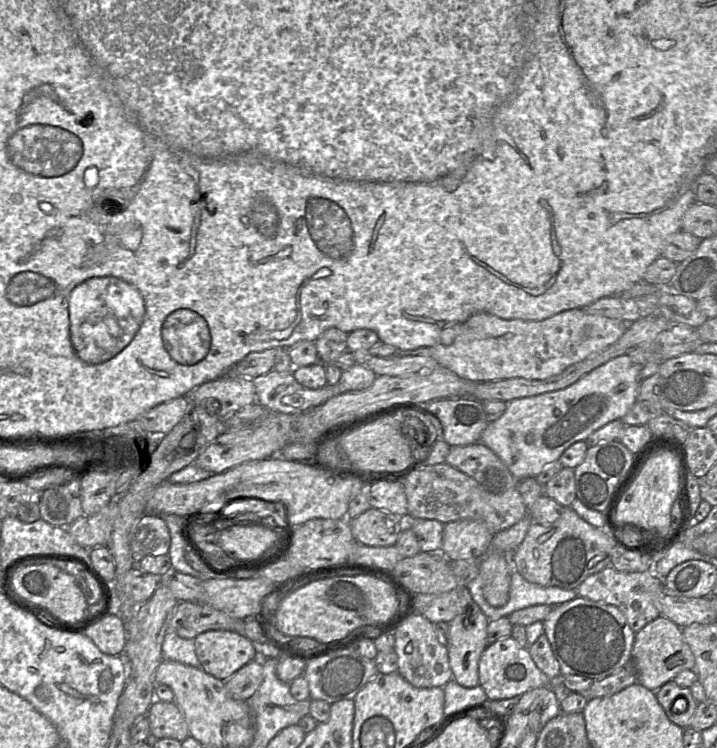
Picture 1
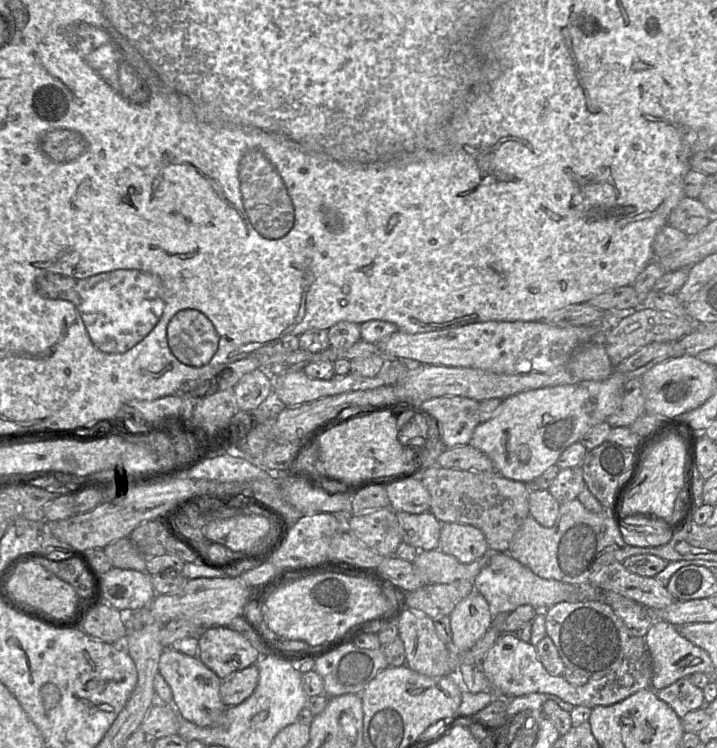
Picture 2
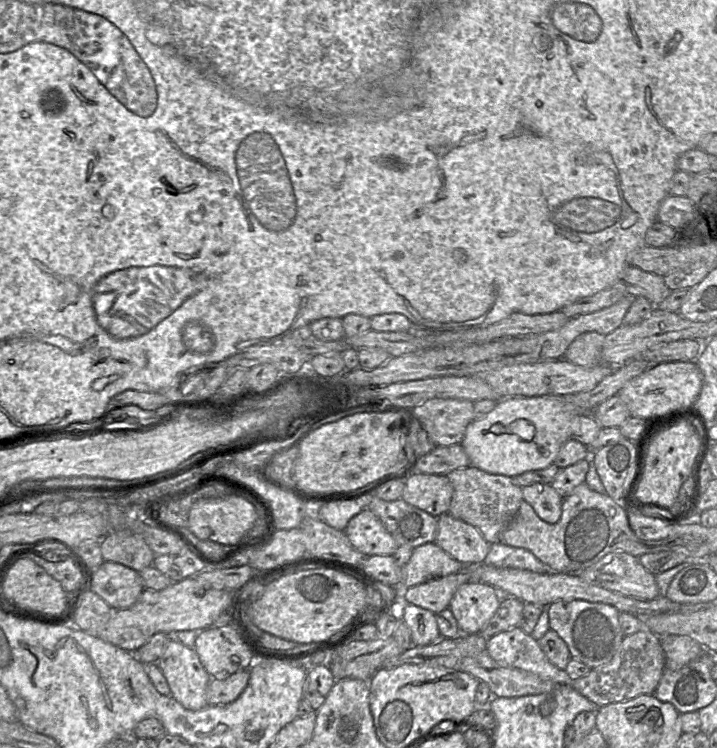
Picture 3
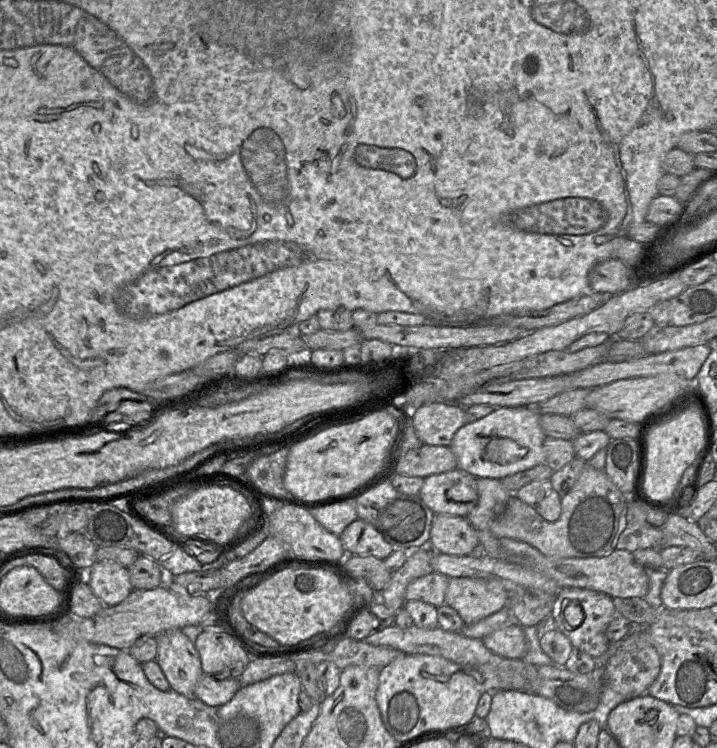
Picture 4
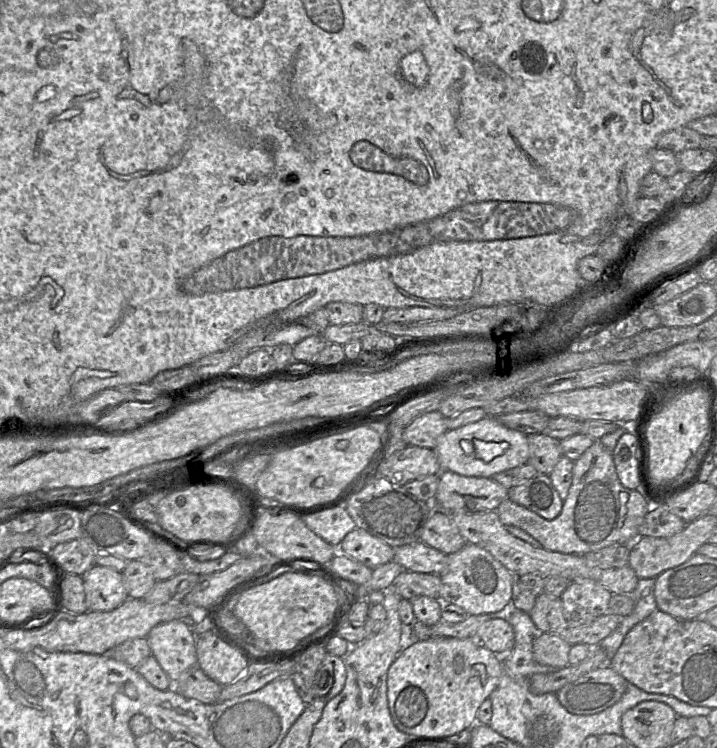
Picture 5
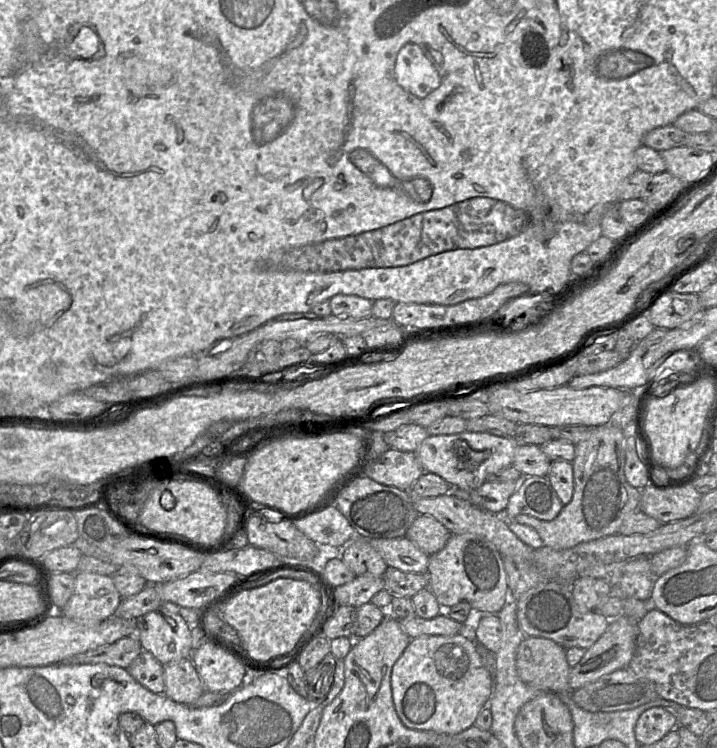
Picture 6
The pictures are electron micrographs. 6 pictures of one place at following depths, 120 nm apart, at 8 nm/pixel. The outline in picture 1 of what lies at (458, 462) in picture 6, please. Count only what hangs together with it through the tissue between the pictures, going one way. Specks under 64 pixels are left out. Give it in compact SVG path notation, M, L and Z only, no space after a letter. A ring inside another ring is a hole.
M629 354L621 355L593 369L589 373L582 376L575 383L571 384L570 386L564 389L545 392L542 394L529 396L529 397L513 399L507 403L506 410L500 418L498 418L493 422L488 423L487 427L482 432L480 442L483 443L488 448L490 448L504 462L504 464L508 467L510 472L517 480L522 480L528 477L536 477L545 467L559 460L562 453L569 446L571 446L572 444L578 441L585 441L585 439L588 436L590 436L593 432L595 432L599 428L603 427L604 425L606 425L611 421L621 420L621 418L623 418L627 414L627 412L631 409L631 407L635 403L638 395L638 387L640 383L639 374L642 369L642 366L643 365L634 362Z

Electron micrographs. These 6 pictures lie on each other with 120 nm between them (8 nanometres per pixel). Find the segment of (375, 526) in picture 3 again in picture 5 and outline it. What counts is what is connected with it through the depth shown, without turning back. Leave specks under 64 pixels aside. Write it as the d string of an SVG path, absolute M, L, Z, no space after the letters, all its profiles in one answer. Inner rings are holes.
M358 527L344 537L337 549L371 569L394 559L393 547Z

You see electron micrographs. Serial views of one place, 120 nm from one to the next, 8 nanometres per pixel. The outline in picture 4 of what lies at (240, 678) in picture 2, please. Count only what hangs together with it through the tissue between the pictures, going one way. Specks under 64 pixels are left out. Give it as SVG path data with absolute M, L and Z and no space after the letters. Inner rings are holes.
M203 674L194 689L194 697L209 706L220 706L229 702L241 688L239 678L217 678Z

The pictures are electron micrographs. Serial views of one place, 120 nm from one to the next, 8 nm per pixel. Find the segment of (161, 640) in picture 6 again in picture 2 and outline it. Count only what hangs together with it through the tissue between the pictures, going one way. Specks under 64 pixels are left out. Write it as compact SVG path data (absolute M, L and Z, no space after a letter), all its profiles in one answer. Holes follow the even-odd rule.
M166 648L160 657L159 673L172 691L173 706L186 720L200 727L214 727L222 723L222 714L227 708L220 697L222 680L198 657L191 657L172 648Z

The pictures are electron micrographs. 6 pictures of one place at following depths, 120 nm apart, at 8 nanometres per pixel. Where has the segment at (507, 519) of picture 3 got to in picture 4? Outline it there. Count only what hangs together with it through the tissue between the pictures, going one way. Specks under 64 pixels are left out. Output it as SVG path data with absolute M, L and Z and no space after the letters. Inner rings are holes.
M476 478L476 487L477 504L468 514L467 520L476 531L488 530L493 521L503 513L513 493L498 479Z

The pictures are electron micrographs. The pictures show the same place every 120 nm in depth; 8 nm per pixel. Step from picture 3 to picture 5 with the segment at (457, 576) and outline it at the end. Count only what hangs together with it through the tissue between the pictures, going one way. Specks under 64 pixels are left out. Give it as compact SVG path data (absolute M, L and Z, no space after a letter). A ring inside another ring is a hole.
M403 570L393 581L391 589L401 599L411 600L420 596L439 599L441 578L435 574Z

